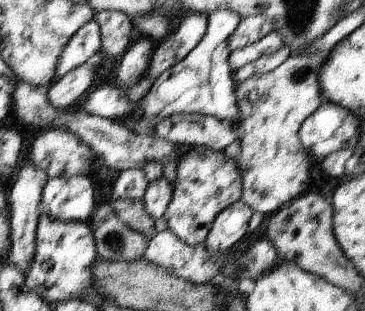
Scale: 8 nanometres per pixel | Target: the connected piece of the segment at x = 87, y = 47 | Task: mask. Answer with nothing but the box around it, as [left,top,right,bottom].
[53,20,101,79]

